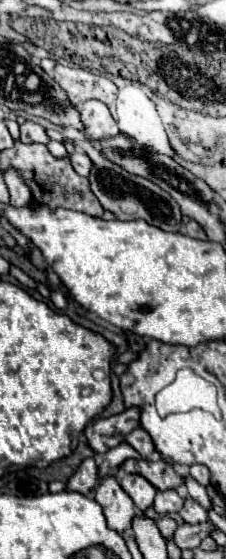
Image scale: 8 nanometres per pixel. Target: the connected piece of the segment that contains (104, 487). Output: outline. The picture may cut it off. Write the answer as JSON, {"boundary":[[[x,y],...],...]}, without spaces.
{"boundary":[[[114,476],[104,478],[96,488],[96,502],[102,506],[108,528],[122,534],[132,526],[132,518],[136,516],[136,506],[130,496],[120,488]]]}

